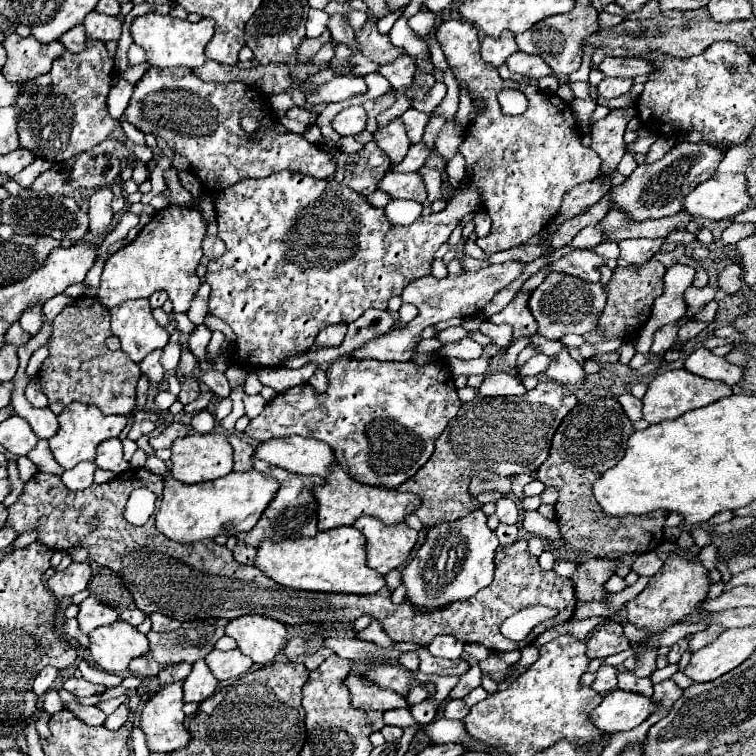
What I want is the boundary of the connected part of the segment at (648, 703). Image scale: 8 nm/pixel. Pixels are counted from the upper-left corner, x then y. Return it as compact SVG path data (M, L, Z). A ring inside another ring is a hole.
M611 690L603 702L591 712L591 722L605 734L633 730L657 710L657 702L649 696L625 690Z

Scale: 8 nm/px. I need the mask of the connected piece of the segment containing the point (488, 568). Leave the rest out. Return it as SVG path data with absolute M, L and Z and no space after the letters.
M475 510L453 522L439 522L427 530L423 546L415 558L403 570L403 584L407 598L419 606L419 610L435 610L455 600L467 600L493 580L495 552L499 540L487 526L487 516Z

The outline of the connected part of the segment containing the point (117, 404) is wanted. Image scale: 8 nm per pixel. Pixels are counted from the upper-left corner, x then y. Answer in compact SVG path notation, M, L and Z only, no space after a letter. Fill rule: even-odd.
M79 296L53 320L49 358L39 370L39 382L55 414L71 402L97 406L103 414L131 414L135 410L135 386L141 376L139 364L127 358L125 352L111 352L105 344L109 336L109 310L97 298Z

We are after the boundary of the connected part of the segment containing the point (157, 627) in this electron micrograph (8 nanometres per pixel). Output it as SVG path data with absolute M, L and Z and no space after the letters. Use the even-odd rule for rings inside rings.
M153 612L153 614L149 614L149 618L153 622L151 630L155 630L155 632L171 632L171 630L177 630L181 626L179 620L169 618L169 616L161 614L161 612Z

